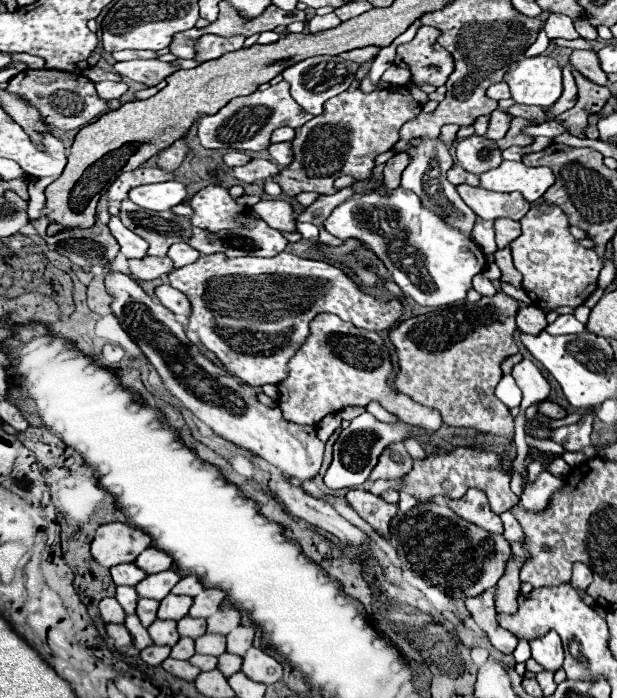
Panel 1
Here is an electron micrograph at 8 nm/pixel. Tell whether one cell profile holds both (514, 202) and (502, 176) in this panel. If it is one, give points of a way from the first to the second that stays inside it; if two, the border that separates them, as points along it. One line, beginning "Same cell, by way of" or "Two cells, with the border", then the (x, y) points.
Two cells, with the border (479, 187), (497, 193), (521, 192), (524, 195), (524, 198), (531, 203)

